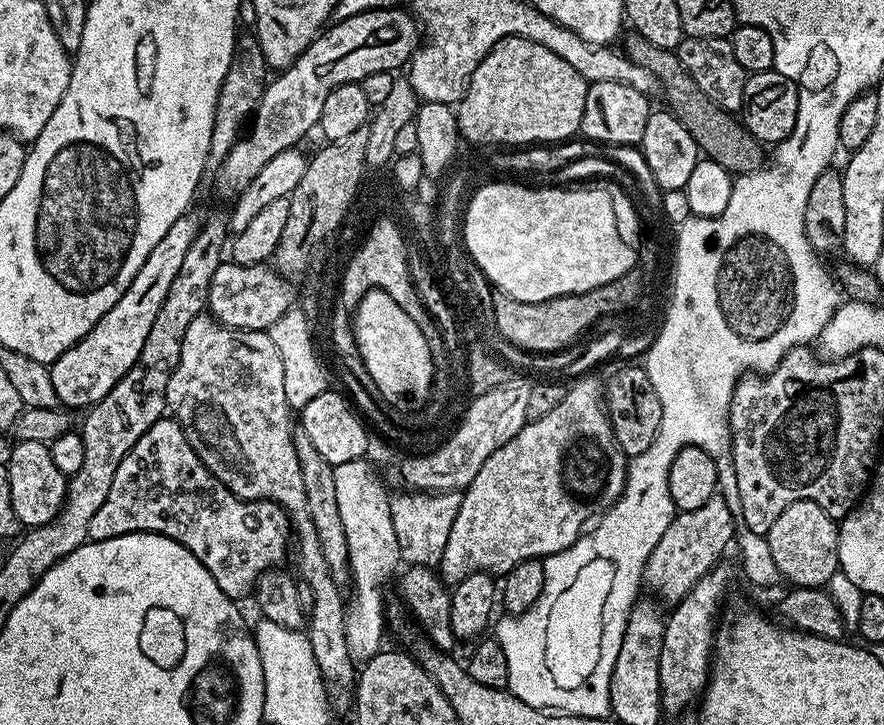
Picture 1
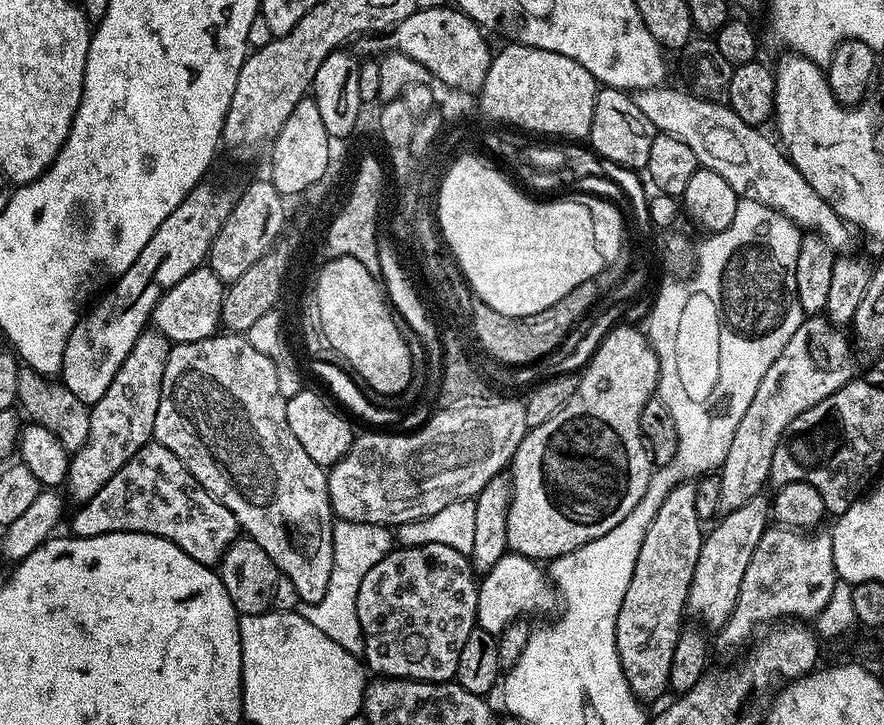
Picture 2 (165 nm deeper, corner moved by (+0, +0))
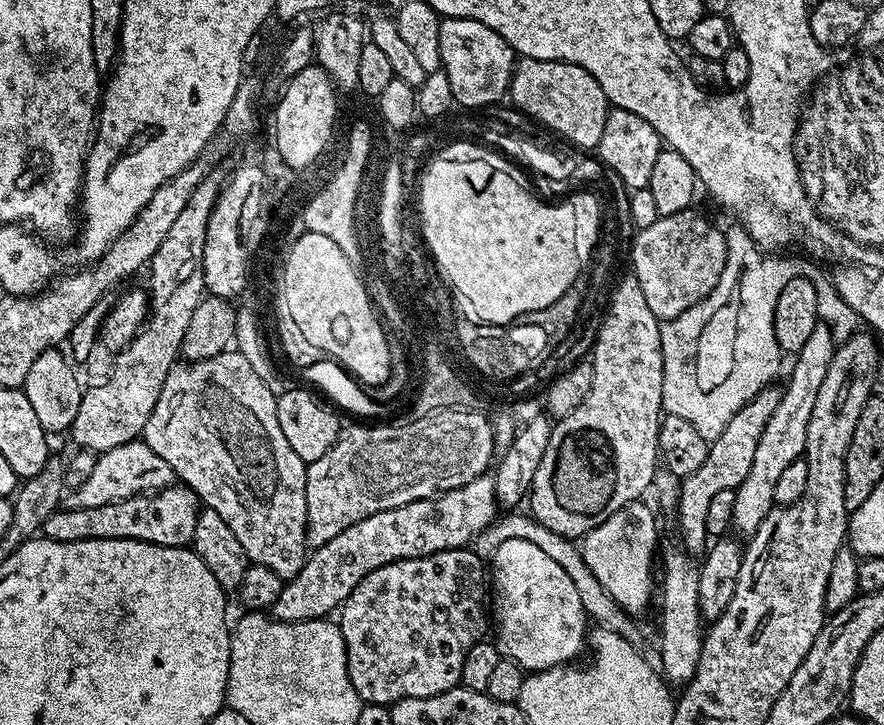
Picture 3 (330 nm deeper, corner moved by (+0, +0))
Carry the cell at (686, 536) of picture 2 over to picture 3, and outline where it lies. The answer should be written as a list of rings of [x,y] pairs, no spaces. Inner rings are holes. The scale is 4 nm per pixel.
[[[769,386],[762,389],[753,400],[746,402],[730,422],[726,422],[726,430],[718,434],[718,438],[711,441],[706,454],[706,462],[694,470],[694,474],[683,477],[679,481],[676,494],[676,524],[684,535],[682,548],[688,554],[698,554],[705,551],[710,537],[706,530],[706,513],[710,507],[710,498],[722,490],[735,490],[750,474],[750,465],[754,463],[754,450],[758,446],[758,438],[762,430],[766,430],[766,422],[770,422],[770,414],[774,414],[774,406],[778,406],[781,389]]]

